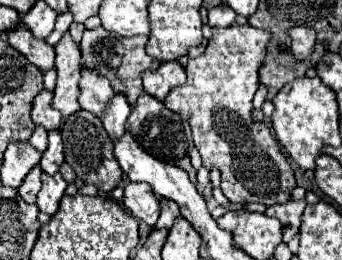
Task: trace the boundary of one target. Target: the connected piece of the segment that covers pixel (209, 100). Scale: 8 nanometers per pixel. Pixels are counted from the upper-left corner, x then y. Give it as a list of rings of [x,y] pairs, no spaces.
[[[238,24],[238,26],[228,26],[228,28],[212,28],[212,38],[208,40],[206,50],[204,50],[198,58],[192,58],[192,60],[188,62],[188,66],[186,66],[186,74],[188,74],[186,84],[180,86],[180,88],[170,90],[170,94],[168,94],[166,100],[164,100],[166,108],[170,108],[172,112],[180,114],[180,116],[190,124],[194,144],[196,144],[196,148],[198,148],[200,154],[202,154],[202,164],[204,164],[206,168],[208,168],[208,166],[218,166],[218,168],[222,170],[222,192],[224,192],[224,196],[226,196],[230,202],[240,202],[240,204],[246,204],[246,202],[260,202],[260,204],[264,204],[264,206],[284,204],[284,202],[290,200],[292,190],[296,188],[294,170],[290,168],[286,156],[280,152],[280,146],[278,146],[276,138],[270,134],[270,130],[268,130],[268,126],[266,126],[264,122],[254,122],[254,120],[252,120],[252,110],[254,110],[252,98],[254,98],[254,94],[256,94],[256,90],[258,90],[258,68],[260,68],[262,62],[264,62],[264,54],[266,54],[266,44],[268,44],[268,42],[270,42],[270,32],[256,30],[256,28],[248,26],[248,24],[246,24],[246,26],[240,26],[240,24]]]

